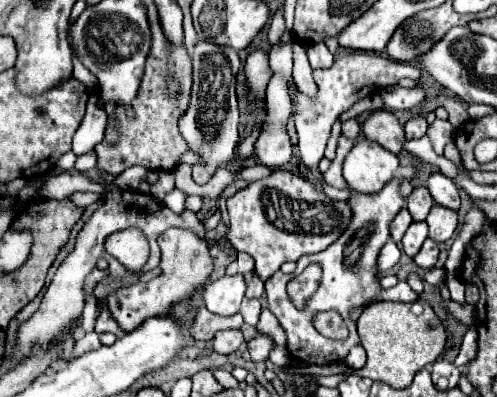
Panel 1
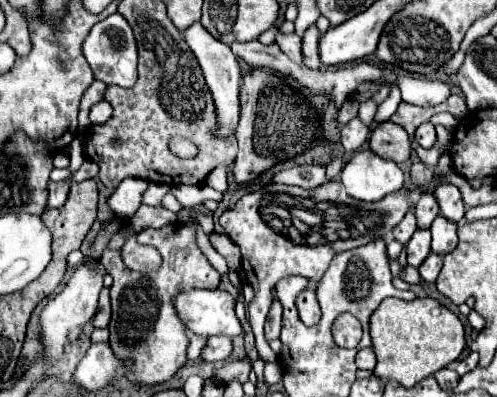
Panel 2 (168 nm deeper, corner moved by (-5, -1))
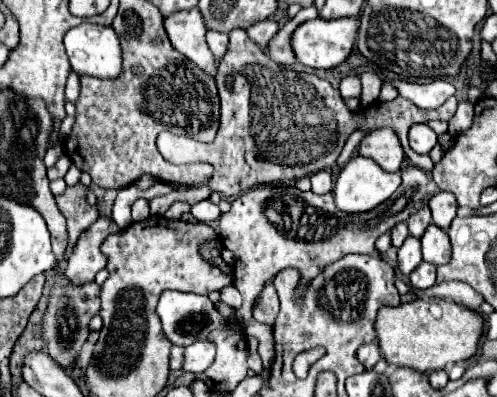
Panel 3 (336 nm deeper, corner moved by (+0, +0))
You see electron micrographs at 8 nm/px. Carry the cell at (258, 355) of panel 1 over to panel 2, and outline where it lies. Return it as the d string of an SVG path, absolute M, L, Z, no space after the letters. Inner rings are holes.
M275 299L273 305L271 305L271 311L267 315L267 321L265 321L265 337L267 341L271 339L279 339L279 331L281 331L281 303Z

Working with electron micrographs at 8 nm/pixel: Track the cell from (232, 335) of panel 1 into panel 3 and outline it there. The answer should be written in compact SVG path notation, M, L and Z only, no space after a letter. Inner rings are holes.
M210 340L196 342L196 344L192 344L192 346L188 346L184 350L184 366L182 366L182 370L192 372L192 374L200 374L212 364L214 354L216 354L216 346Z

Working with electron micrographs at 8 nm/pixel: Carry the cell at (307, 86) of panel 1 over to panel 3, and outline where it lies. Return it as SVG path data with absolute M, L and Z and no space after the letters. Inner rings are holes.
M262 20L262 22L254 24L252 28L248 28L246 32L248 32L250 40L260 44L260 48L264 50L268 46L268 40L272 40L272 36L276 36L278 30L280 30L278 22L274 22L274 20Z

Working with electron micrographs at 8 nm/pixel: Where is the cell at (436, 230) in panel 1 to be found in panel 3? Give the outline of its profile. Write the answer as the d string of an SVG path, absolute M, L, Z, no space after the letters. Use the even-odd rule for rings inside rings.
M430 224L422 236L422 258L430 264L446 264L450 260L450 238L442 228Z

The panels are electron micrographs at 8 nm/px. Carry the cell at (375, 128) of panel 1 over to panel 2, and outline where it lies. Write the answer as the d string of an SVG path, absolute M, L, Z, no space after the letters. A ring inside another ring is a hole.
M391 121L381 123L373 129L369 147L375 155L385 157L395 163L405 163L411 155L409 135L405 133L405 129L401 129L401 125L395 125Z

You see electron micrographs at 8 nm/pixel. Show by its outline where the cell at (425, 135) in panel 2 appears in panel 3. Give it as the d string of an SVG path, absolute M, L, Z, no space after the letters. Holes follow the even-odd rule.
M416 124L410 128L410 146L418 154L428 154L434 148L436 140L438 136L428 124Z

